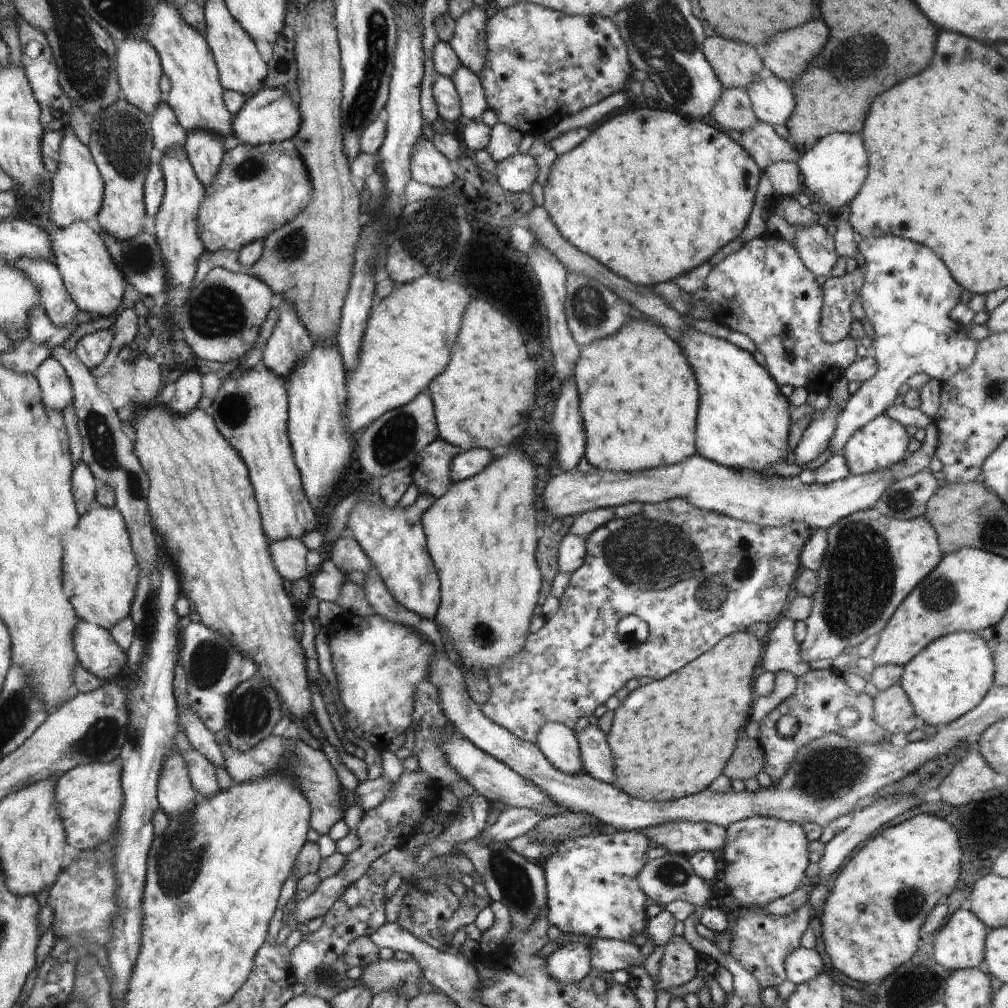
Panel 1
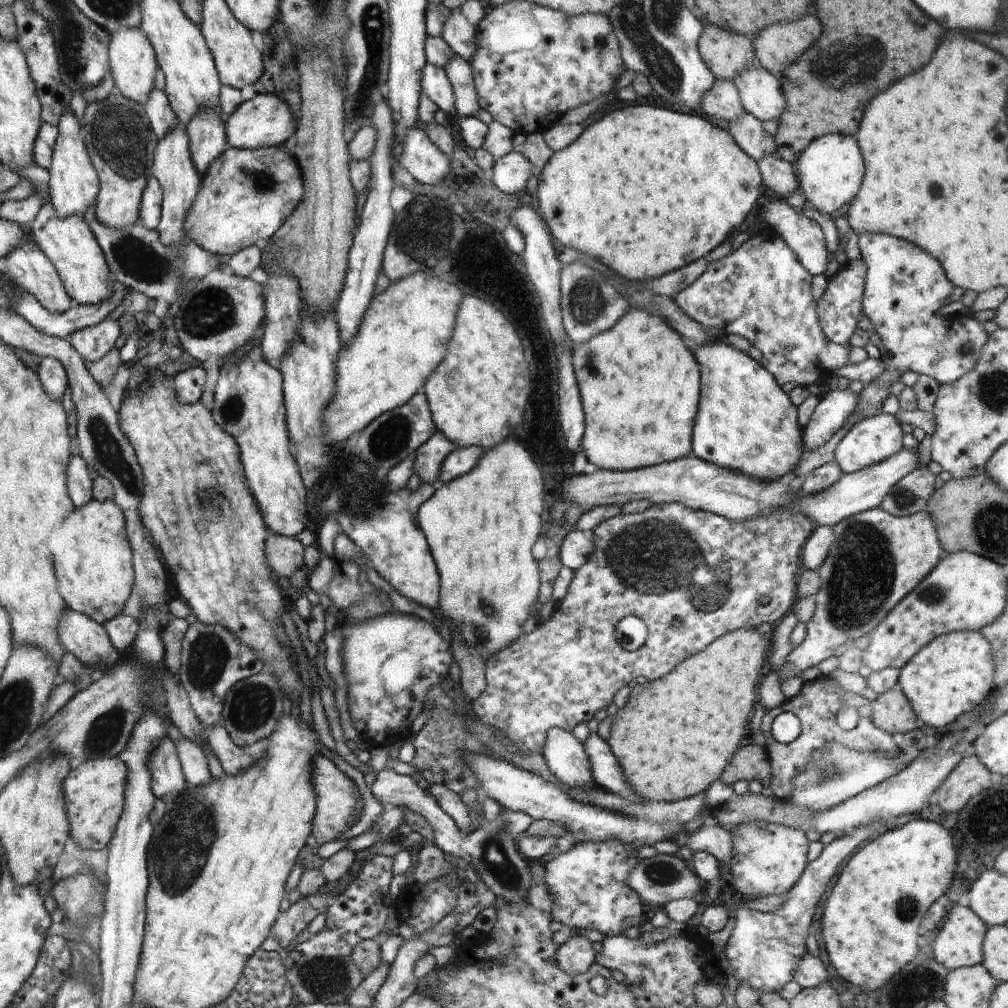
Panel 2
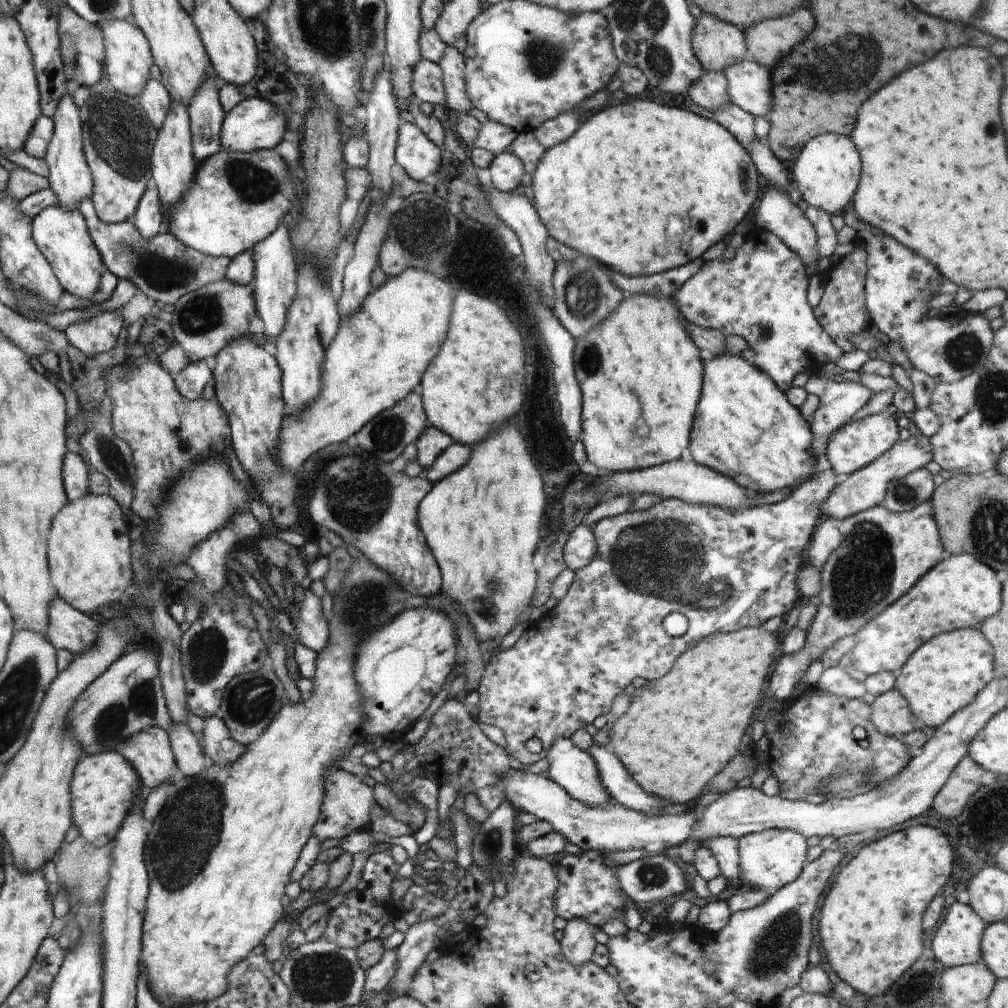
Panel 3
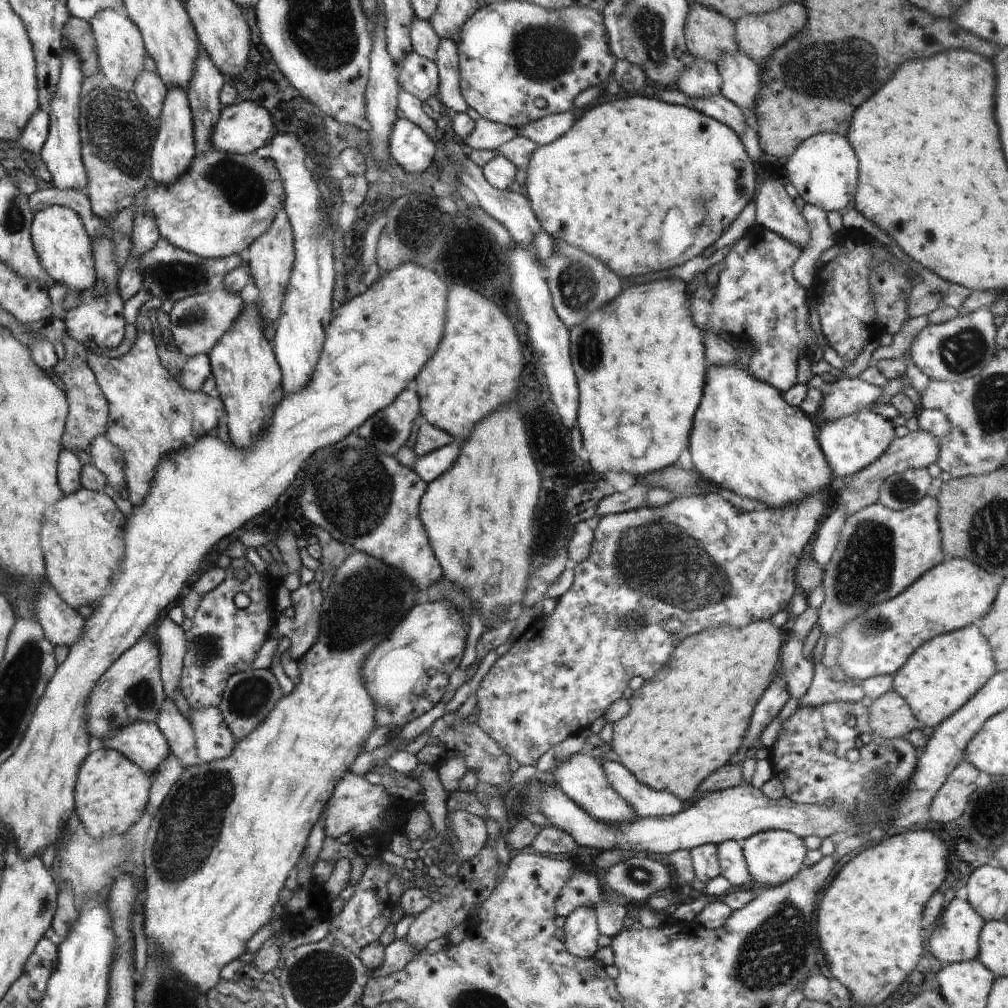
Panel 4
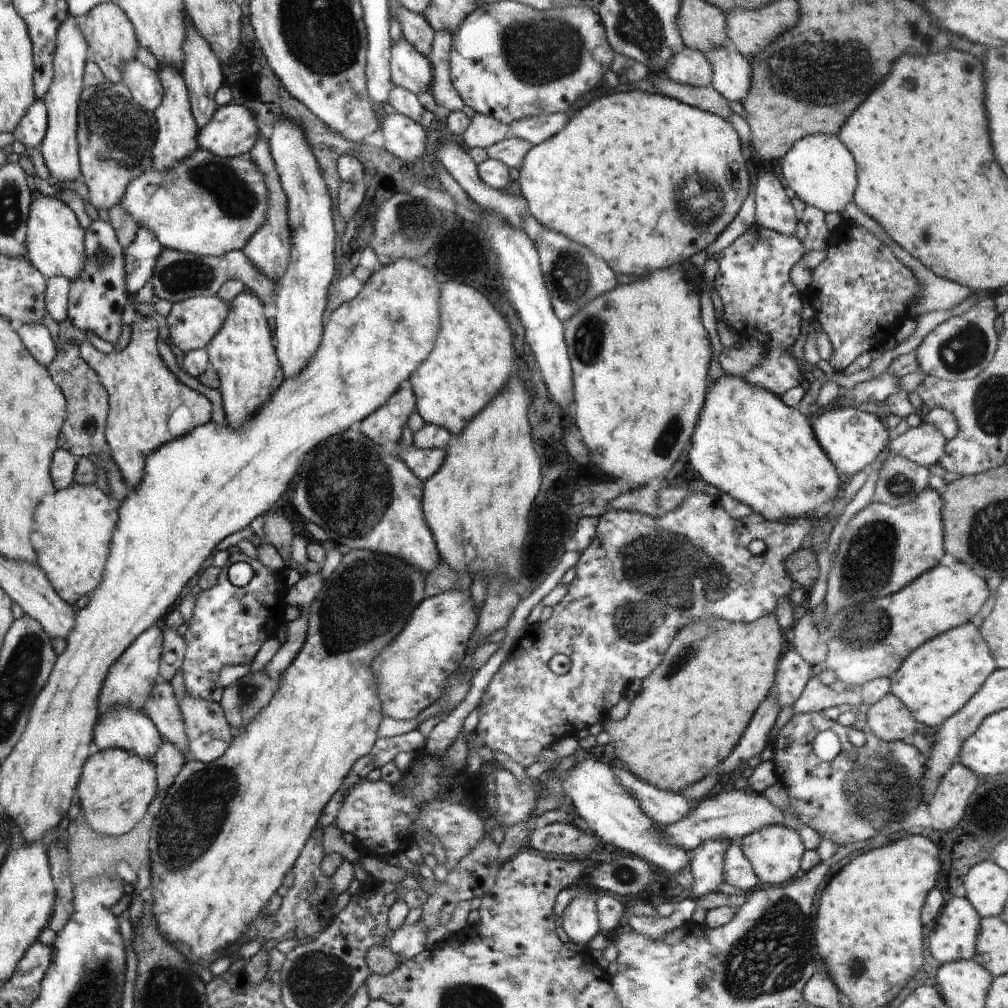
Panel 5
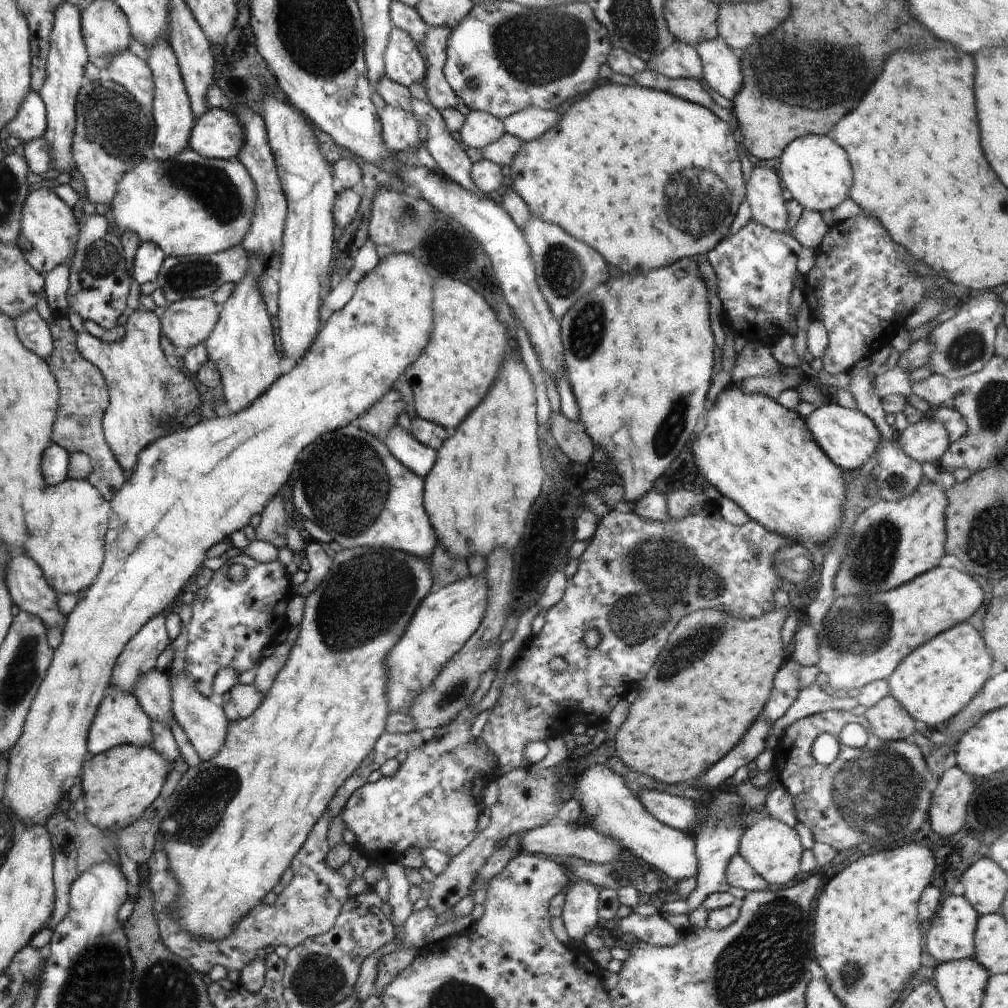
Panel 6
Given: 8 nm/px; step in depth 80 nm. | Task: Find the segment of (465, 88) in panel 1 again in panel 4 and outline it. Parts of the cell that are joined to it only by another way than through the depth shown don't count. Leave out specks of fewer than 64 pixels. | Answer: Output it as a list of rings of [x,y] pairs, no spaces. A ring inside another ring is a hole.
[[[440,39],[434,62],[439,70],[440,86],[437,97],[442,106],[456,113],[466,113],[469,106],[459,85],[457,44],[450,39]]]

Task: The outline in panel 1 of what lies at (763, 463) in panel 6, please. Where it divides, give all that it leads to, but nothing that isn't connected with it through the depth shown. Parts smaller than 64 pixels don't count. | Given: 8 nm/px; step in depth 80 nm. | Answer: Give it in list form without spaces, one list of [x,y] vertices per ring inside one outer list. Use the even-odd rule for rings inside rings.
[[[688,327],[676,342],[681,346],[698,382],[700,402],[695,440],[697,454],[731,469],[760,472],[776,462],[791,462],[793,455],[788,453],[788,434],[792,408],[789,400],[781,393],[779,384],[754,359],[752,353],[740,349],[726,339],[702,333],[693,327]]]

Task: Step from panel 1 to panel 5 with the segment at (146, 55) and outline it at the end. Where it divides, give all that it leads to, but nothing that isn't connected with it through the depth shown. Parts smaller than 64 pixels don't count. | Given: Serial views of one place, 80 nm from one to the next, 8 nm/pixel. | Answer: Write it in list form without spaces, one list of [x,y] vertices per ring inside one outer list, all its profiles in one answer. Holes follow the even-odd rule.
[[[115,1],[95,6],[89,14],[80,20],[80,27],[88,46],[92,47],[92,60],[98,64],[100,70],[105,74],[105,78],[110,82],[123,84],[124,65],[136,60],[134,56],[138,50],[139,40],[136,40],[138,35],[135,33],[131,19]]]

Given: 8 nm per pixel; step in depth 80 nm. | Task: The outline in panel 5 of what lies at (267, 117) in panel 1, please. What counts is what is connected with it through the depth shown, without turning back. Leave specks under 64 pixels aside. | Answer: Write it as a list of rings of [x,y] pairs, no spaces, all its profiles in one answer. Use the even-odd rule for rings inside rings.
[[[224,105],[218,108],[212,120],[199,129],[200,149],[232,158],[247,156],[259,141],[259,119],[250,109],[240,105]]]

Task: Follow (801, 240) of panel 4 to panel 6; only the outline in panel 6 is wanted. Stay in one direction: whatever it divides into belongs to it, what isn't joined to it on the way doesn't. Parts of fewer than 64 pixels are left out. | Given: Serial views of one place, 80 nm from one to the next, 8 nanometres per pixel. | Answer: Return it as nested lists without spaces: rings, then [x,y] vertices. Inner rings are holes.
[[[755,162],[750,179],[745,184],[745,198],[752,209],[752,219],[778,232],[789,232],[788,210],[782,197],[782,182],[774,170]]]

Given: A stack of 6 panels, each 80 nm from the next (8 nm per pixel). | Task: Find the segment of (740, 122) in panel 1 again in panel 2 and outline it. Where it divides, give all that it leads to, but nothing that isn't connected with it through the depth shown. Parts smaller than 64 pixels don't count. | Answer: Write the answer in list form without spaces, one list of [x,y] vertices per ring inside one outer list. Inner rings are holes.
[[[720,80],[705,94],[701,102],[701,111],[729,123],[738,121],[748,113],[743,107],[736,85],[732,81]]]

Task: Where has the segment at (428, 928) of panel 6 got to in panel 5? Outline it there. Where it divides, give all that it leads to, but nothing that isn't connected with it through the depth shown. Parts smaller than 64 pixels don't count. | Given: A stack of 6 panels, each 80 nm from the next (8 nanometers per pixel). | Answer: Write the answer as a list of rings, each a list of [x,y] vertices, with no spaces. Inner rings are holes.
[[[420,919],[411,925],[397,929],[386,947],[390,948],[394,954],[398,954],[398,962],[404,963],[425,950],[428,932],[426,924]]]

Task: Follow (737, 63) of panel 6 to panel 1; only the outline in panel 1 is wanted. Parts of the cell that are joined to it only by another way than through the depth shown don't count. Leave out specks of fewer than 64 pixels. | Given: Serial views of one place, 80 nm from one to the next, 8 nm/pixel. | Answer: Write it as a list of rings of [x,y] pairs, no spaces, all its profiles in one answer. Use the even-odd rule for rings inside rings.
[[[765,73],[746,89],[757,119],[763,123],[785,125],[795,110],[792,87],[781,78]]]

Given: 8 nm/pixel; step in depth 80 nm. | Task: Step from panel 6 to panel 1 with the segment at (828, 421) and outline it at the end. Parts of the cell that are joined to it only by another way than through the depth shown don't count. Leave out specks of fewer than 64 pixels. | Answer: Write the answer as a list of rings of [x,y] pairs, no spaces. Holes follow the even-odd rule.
[[[882,413],[848,439],[848,442],[843,446],[842,454],[845,456],[847,467],[852,475],[897,469],[908,454],[910,438],[911,436],[908,435],[905,426]]]

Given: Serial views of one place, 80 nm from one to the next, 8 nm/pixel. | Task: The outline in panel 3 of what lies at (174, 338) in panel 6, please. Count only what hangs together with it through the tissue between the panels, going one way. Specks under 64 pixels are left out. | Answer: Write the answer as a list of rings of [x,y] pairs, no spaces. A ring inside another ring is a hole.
[[[226,276],[182,295],[173,307],[170,324],[175,342],[190,361],[216,357],[226,345],[244,338],[249,334],[250,320],[258,314],[254,290],[249,285],[233,283]]]

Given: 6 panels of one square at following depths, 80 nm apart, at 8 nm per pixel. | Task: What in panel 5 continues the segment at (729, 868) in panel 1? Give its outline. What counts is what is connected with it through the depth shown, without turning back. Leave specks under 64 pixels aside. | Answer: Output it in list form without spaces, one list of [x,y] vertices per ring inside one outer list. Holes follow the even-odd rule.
[[[784,824],[764,826],[764,828],[744,836],[738,843],[754,873],[758,876],[760,884],[768,883],[772,886],[781,886],[790,882],[790,880],[794,880],[802,873],[801,861],[806,849],[802,845],[797,832],[788,828],[788,826],[784,826]]]

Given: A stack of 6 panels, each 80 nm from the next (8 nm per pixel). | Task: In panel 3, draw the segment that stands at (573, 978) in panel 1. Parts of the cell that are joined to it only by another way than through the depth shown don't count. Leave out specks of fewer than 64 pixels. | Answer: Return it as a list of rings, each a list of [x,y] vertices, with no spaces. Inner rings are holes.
[[[572,919],[566,922],[564,937],[560,946],[564,958],[575,967],[589,963],[594,952],[596,928],[584,919]]]

